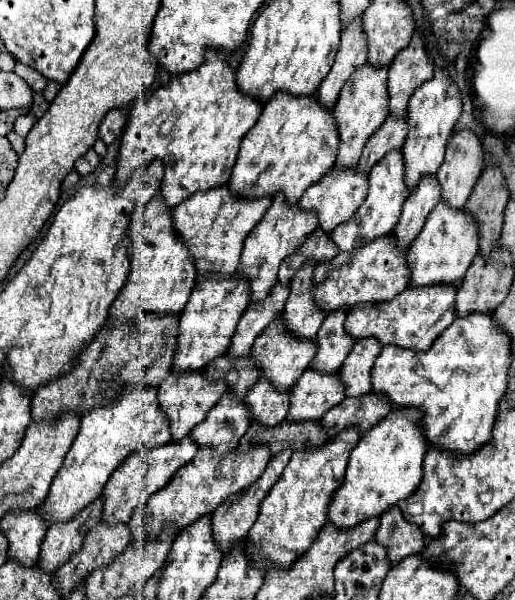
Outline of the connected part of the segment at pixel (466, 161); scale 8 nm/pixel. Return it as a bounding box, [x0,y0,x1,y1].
[438,131,484,207]

